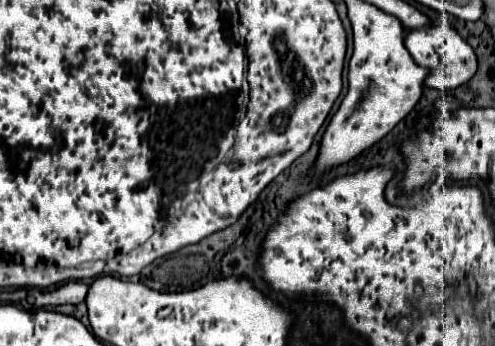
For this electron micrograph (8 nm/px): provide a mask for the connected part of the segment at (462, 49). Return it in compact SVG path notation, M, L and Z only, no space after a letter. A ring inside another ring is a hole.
M447 18L443 20L444 22L438 22L435 25L421 28L421 30L411 30L405 38L405 48L409 50L409 54L413 56L413 60L417 64L421 64L433 72L435 84L427 84L427 86L433 86L437 90L453 90L453 88L469 82L475 76L477 56L475 56L473 48L450 25Z

